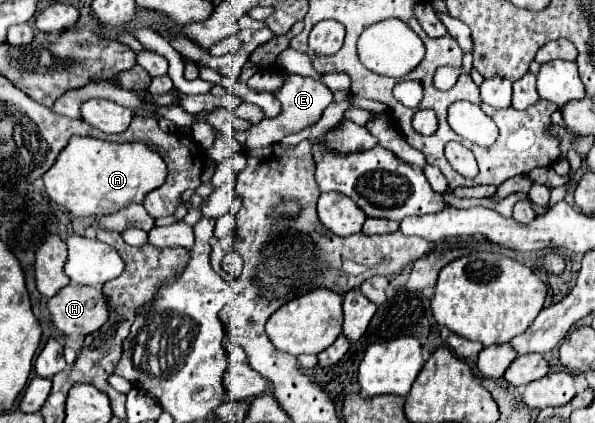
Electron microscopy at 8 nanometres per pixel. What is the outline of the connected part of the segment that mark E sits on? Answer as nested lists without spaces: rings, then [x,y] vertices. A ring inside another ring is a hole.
[[[281,71],[281,73],[285,75],[283,87],[273,93],[275,99],[281,103],[281,113],[277,117],[263,117],[259,123],[249,127],[245,133],[235,133],[235,139],[245,149],[259,149],[259,147],[269,147],[273,143],[279,143],[285,135],[297,133],[303,127],[309,127],[309,125],[317,123],[321,119],[325,107],[329,103],[333,103],[331,89],[327,85],[323,85],[321,81],[315,81],[315,79],[303,77],[303,75],[295,75],[295,73],[287,73],[287,71]]]

